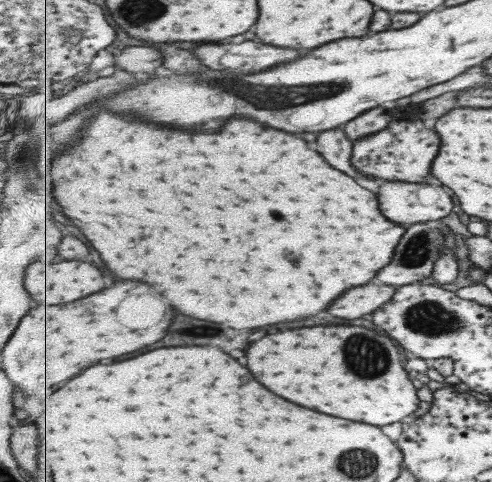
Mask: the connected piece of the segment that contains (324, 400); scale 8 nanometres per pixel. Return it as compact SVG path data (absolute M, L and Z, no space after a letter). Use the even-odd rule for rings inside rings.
M313 326L269 334L249 348L247 358L251 372L255 372L267 388L299 406L315 408L317 412L327 412L355 422L389 426L395 422L403 423L407 416L415 414L420 401L414 381L409 380L409 374L403 368L401 350L395 343L393 337L361 326Z

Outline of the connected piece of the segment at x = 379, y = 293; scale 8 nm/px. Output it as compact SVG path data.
M367 284L361 288L349 290L349 294L343 294L337 304L329 310L329 314L339 316L339 318L361 318L363 314L373 314L380 310L383 304L393 300L397 292L396 286L383 284Z

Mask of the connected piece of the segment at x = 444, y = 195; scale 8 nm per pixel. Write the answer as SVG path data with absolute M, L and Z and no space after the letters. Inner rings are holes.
M386 181L381 186L381 204L383 212L387 212L389 220L403 225L407 228L415 226L417 223L429 221L439 221L453 212L455 200L447 192L445 186L435 186L435 184L410 183L405 181Z

